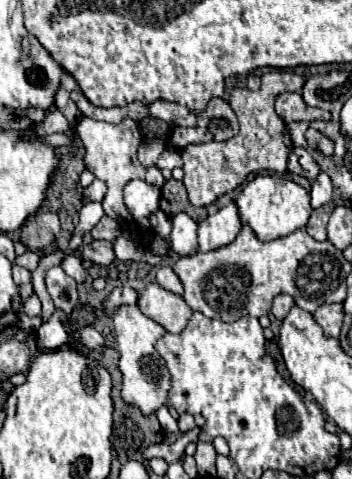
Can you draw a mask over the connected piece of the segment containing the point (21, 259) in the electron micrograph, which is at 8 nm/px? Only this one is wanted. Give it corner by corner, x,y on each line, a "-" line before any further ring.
26,249
22,255
18,255
18,257
16,257
16,263
18,263
20,267
30,269
30,271
34,271
34,269
36,269
38,261
40,261
40,255
38,255
38,253
34,253
34,251
28,251
28,249

